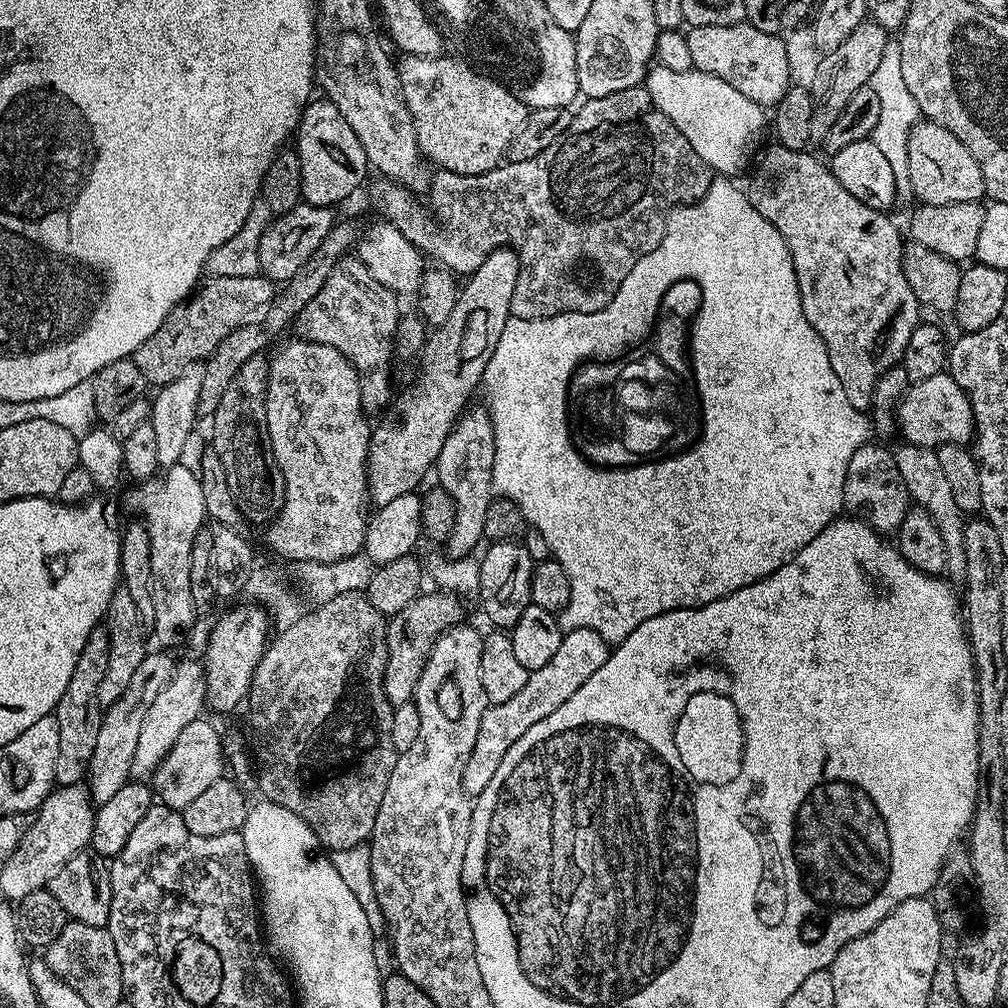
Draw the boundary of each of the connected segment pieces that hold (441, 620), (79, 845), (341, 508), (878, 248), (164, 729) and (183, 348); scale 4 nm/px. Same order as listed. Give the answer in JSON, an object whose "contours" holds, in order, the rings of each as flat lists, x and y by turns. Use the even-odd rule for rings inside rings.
{"contours":[[[440,594,440,597,421,595,409,608,403,608,391,617,390,626,396,632,392,642,391,668,388,668,388,688,394,705,406,703,405,696,414,696,416,680,422,674,424,664,428,661,433,641,442,630,453,623,451,612,457,597,452,594],[436,607,440,607,440,612]],[[83,783,57,787,44,799,25,829,24,836,16,847,18,858,14,858,14,864,22,860,22,854,24,858,28,854,28,858,46,858,50,862,65,864,88,848,84,840,92,838,94,816,94,801]],[[292,338,289,344,284,344,276,352,272,365,268,368,268,384,262,388,262,428,266,433,266,448,270,453,271,463,282,481,284,503,281,504,275,520,267,525,268,544,280,556,285,556,288,562,309,560,318,563,336,563,342,559,349,559,362,552,364,539,368,533,370,519,370,497,368,495,368,447,372,444,373,429,368,428,368,420,364,407,364,390,361,373,349,362,346,354,334,350,334,346,326,346,322,342,314,342,303,338]],[[773,147,761,158,760,165,757,166,756,173,752,176,752,181,749,182,748,188,746,187,748,201,754,206,754,210,758,210,758,214,762,214,762,218,766,218,766,222,770,222,774,226,774,230,780,232,780,236,786,242,798,282,802,314,806,314,806,322,810,322,810,326,822,338,822,342,826,346,826,354,830,358,830,366,834,370,834,374,838,374,838,382,842,382,842,390,846,390,846,398,850,398,850,406,854,406,862,413,867,413,872,403,872,391,876,388,876,380,887,368,899,365,903,361,906,342,910,342,910,334,914,334,916,325,922,320,922,316,920,316,922,305,918,302,914,290,910,290,910,282,906,282,904,273,906,240,900,237,900,232,896,229,895,222,888,217,887,211,866,206,866,202,858,202,858,198,854,198,854,194,850,194,850,190,846,190,838,183,825,161,823,164,822,161,815,160,808,150]],[[198,659,184,660,175,665,172,676,158,690,158,698,146,710,146,718,142,718,142,731,138,733,138,746,134,749,134,762,132,763,132,776,136,778,151,777,162,758,174,746,178,734,190,726,190,722,201,719,205,715,207,705,207,674,205,665]],[[263,274,246,278,209,275,188,299,166,314,162,326,138,346,130,359,142,370,149,385,174,382,174,378,210,359,224,345,226,337,254,322,262,322,278,299,276,288,277,285]]]}

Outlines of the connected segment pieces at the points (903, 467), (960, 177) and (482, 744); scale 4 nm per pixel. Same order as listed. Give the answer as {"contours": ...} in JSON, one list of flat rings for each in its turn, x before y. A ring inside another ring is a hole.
{"contours":[[[900,442,892,452,894,462,898,466,898,474,902,474,902,482,906,486,909,497,919,507,925,508,934,518,934,526,938,526,938,534,942,534,942,542,946,542,947,571,953,572,956,578,964,575,964,525,965,513,960,511,958,502,954,502,954,494,946,483,946,474,942,474,942,466,938,462,935,451,907,442]],[[917,122,908,147,908,186,920,204,975,204,985,199,984,179,974,154,954,134,931,122]],[[573,628,561,639,558,650,554,650,554,658,550,658,542,670,528,673,526,686,522,686,514,698,484,709,470,762,466,762,466,770,462,770,462,786,469,798,480,796,482,790,490,786,490,778,494,778,494,770,498,770,506,750,510,750,510,746,514,746,514,742,534,726,534,722,542,722,542,718,554,714,554,710,558,710,558,706,562,706,562,702,566,702,570,694,574,694,574,690,578,690,578,686,582,686,598,666,602,666,602,662,606,662,609,651,608,641,598,633,589,628]]]}

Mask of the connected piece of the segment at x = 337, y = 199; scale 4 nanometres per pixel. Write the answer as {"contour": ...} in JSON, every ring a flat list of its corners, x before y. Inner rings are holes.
{"contour":[[327,98,313,99,305,108,300,118,294,151,300,155,302,166,300,195,305,204,323,208,337,206,336,204,342,203,347,196,355,194,356,187,364,180,364,175,370,172,366,150,362,150,362,142,358,142,358,134,350,130,350,122,342,118,338,106,334,106]]}

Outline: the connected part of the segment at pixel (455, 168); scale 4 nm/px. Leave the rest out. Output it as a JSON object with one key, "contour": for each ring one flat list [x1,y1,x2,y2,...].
{"contour":[[404,54,398,60,421,157,433,160,437,169,459,176,477,176,499,168,530,111,499,80,483,71,475,72,468,64,451,60,447,54]]}

